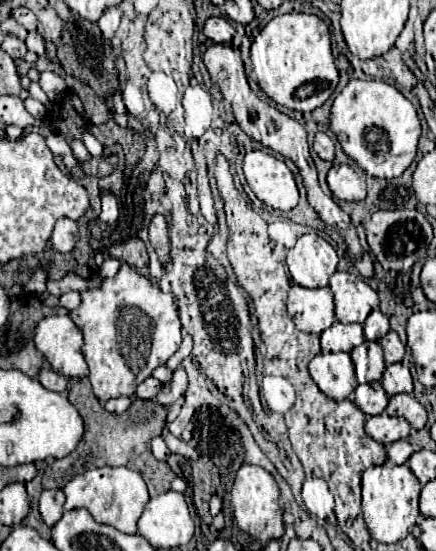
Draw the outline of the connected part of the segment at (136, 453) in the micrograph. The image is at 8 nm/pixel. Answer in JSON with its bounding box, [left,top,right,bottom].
[43,378,175,496]

